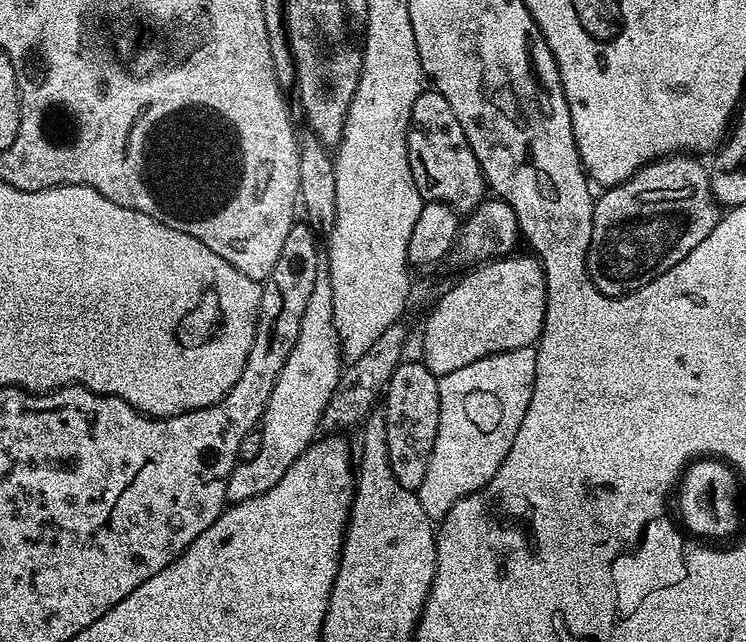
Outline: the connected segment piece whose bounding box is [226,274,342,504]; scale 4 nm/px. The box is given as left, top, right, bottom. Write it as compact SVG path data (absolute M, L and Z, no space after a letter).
M322 274L314 282L314 294L310 294L310 302L306 302L306 314L302 314L302 327L298 329L298 342L294 350L290 350L290 358L286 358L286 366L282 366L282 374L278 374L278 382L274 382L274 394L270 394L270 402L266 402L264 416L259 422L262 450L258 450L258 458L240 460L226 482L226 494L231 503L237 504L246 498L254 498L270 490L270 486L274 486L278 478L282 478L282 474L286 474L286 470L290 470L296 459L312 445L312 441L317 439L327 403L340 384L341 373L342 353L338 342L338 330L334 330L332 287L327 275Z

